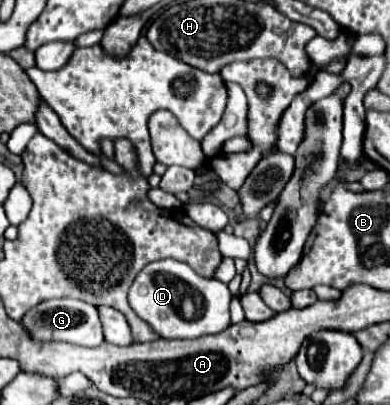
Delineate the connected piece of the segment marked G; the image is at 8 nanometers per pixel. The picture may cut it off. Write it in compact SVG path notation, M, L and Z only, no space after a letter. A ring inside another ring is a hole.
M53 298L41 302L41 306L33 306L21 318L23 328L31 334L37 342L71 342L75 346L99 346L103 342L103 330L99 322L97 308L93 304L73 300L73 298Z

